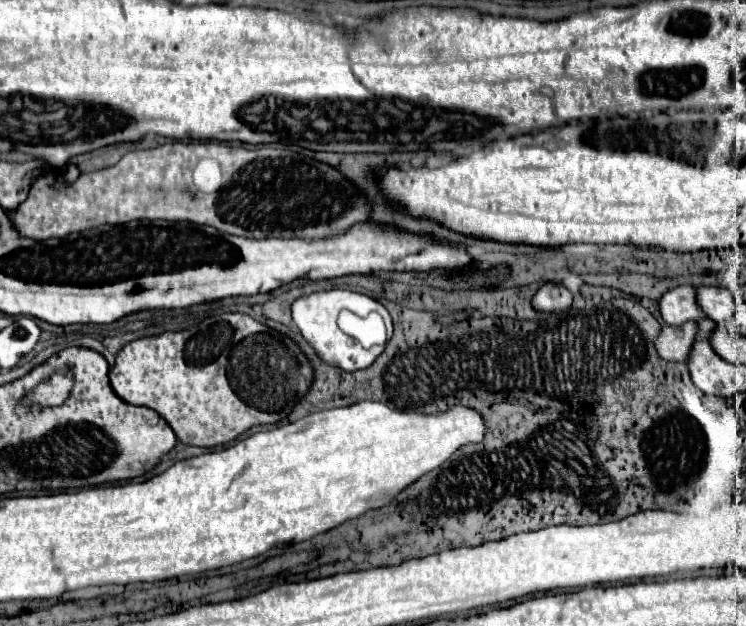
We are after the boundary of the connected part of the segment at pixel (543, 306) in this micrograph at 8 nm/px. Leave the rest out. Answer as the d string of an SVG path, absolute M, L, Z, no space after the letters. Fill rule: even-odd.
M544 284L532 298L536 312L566 312L572 306L572 292L560 284Z

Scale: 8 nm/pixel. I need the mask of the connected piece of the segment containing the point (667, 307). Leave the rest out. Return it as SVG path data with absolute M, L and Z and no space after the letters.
M678 286L666 292L658 300L658 304L664 322L668 322L670 326L682 326L684 322L700 322L706 318L706 314L698 306L694 286Z

